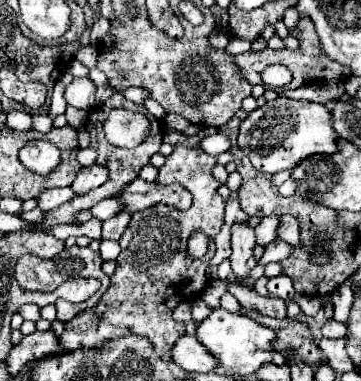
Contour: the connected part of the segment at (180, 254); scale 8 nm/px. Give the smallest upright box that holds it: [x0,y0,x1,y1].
[59,146,225,356]

